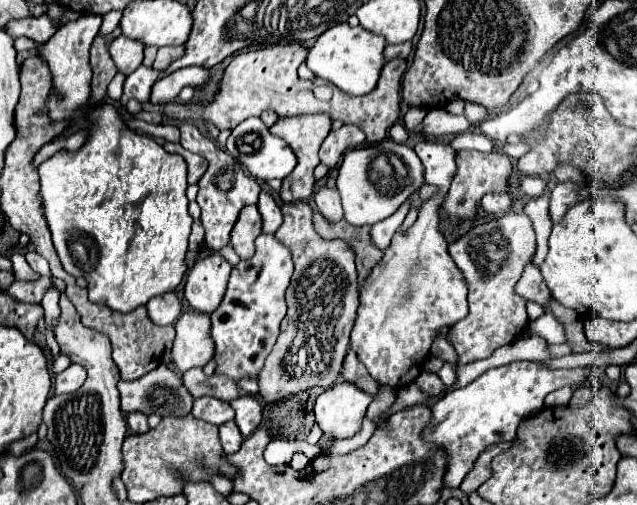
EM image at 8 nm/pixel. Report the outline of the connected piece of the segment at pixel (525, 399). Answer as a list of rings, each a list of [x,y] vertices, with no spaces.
[[[509,362],[499,368],[489,368],[465,388],[457,388],[441,396],[439,402],[431,408],[433,420],[423,430],[423,438],[443,446],[451,456],[449,470],[445,474],[445,486],[459,488],[465,474],[475,464],[475,458],[479,458],[481,450],[493,446],[495,442],[513,440],[521,420],[541,410],[549,392],[555,392],[563,386],[579,386],[581,382],[585,384],[591,376],[597,376],[595,366],[553,370],[541,362]]]

